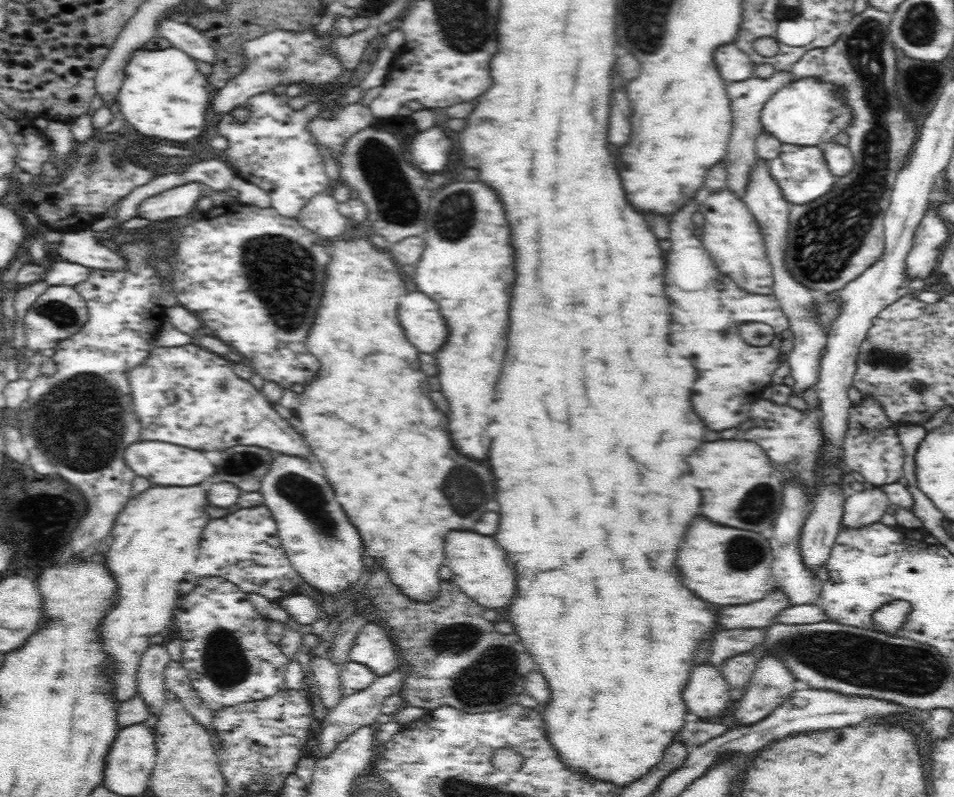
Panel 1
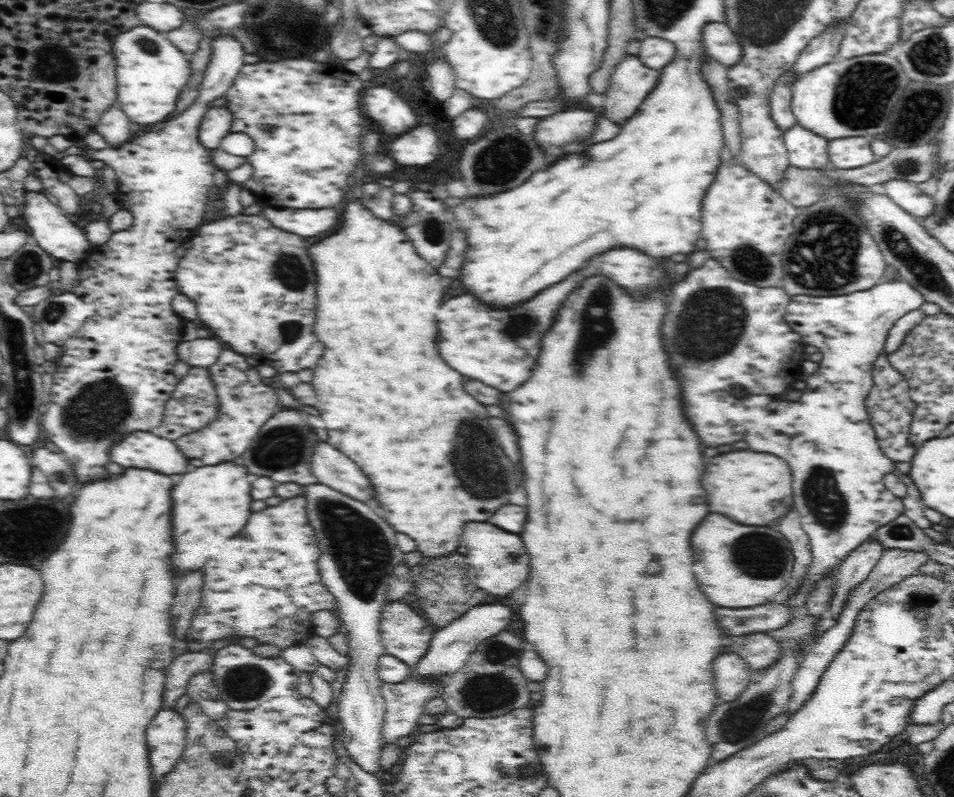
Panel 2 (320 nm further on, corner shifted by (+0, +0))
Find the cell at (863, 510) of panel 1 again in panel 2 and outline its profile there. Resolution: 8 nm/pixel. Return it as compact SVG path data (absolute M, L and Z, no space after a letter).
M870 535L870 538L865 539L860 543L860 546L856 546L842 562L836 568L837 570L837 583L834 586L834 595L832 596L831 608L824 614L825 618L832 618L836 620L844 602L846 602L845 596L847 592L872 571L872 568L876 566L878 560L882 558L885 547L883 543L874 536Z

